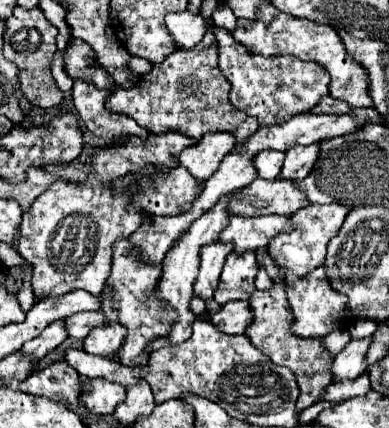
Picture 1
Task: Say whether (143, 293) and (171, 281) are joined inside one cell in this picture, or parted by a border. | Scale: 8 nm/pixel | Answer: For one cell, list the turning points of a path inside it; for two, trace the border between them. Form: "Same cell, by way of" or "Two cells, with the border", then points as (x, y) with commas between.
Two cells, with the border (172, 324), (177, 318), (176, 312), (168, 303), (159, 301), (155, 297), (158, 282), (161, 280), (161, 267)

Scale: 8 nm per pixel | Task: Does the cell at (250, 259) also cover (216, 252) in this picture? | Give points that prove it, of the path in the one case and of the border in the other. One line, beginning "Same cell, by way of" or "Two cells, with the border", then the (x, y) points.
Two cells, with the border (213, 299), (214, 292), (216, 291), (216, 288), (218, 287), (220, 281), (220, 276), (224, 264), (226, 263), (226, 258), (233, 251)

